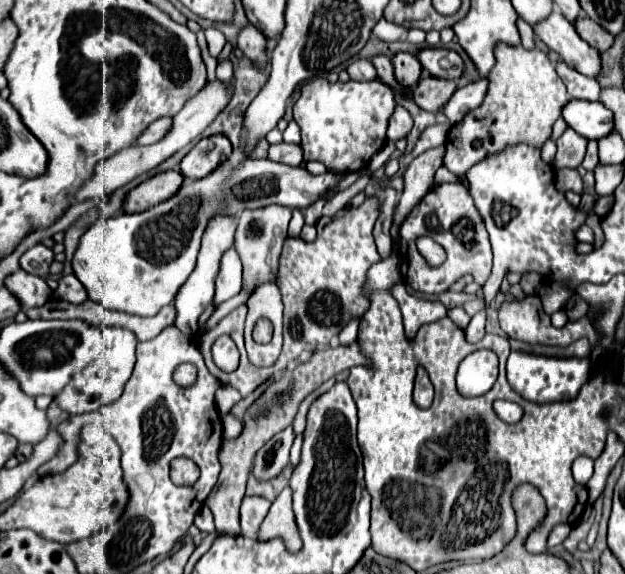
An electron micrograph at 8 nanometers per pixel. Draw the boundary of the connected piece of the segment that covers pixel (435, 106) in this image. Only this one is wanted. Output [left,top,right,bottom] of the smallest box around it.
[413,74,457,112]

